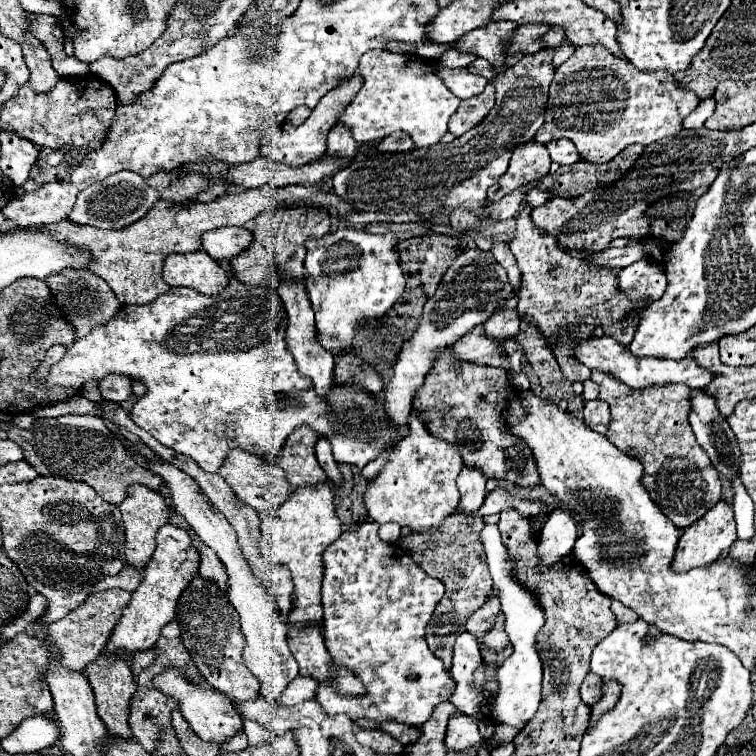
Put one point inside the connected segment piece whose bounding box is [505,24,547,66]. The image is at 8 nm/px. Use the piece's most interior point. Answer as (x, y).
(526, 41)

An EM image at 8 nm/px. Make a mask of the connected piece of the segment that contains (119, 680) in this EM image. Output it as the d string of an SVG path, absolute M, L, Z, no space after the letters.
M99 656L87 668L87 672L89 672L89 682L93 686L93 692L95 692L97 714L105 722L107 730L113 736L123 738L123 740L133 738L133 732L129 728L129 704L131 704L131 698L133 698L133 694L137 690L137 684L133 682L133 674L131 674L129 666L123 660L119 660L119 658L103 658L103 656Z

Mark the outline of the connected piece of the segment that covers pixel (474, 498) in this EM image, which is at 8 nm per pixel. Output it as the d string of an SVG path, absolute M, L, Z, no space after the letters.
M475 468L461 470L461 474L457 478L457 486L461 492L459 510L463 514L471 514L471 512L479 510L479 506L483 504L483 498L485 498L485 484L487 484L487 478L479 470L475 470Z

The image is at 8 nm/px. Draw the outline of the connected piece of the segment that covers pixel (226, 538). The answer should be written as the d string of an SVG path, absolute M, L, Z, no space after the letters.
M149 460L149 468L159 474L171 488L171 504L173 508L183 514L183 518L193 526L193 530L197 532L197 536L215 550L215 554L221 558L221 562L227 568L227 594L231 604L235 606L235 610L241 616L241 632L245 634L245 650L243 650L243 660L245 666L255 674L255 678L261 684L261 696L267 702L277 702L281 698L281 692L285 690L285 686L299 674L299 666L291 654L291 650L287 648L287 624L281 622L281 614L277 608L277 602L267 594L263 582L259 582L251 568L247 566L247 560L241 552L241 546L237 542L237 534L233 530L233 526L223 518L223 514L219 514L219 510L215 510L215 506L211 506L211 502L205 498L205 494L199 492L197 482L193 482L187 474L183 474L183 470L167 464L167 462L157 462L157 460Z

